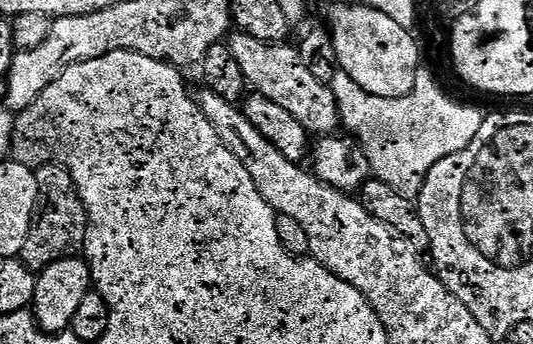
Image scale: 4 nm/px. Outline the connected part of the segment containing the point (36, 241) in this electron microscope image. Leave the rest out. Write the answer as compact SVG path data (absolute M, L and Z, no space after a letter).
M46 164L36 167L35 173L41 196L37 213L33 215L33 223L27 232L27 244L23 244L19 259L29 270L40 272L56 261L82 253L88 223L85 205L75 188L75 180L71 180L64 166Z

